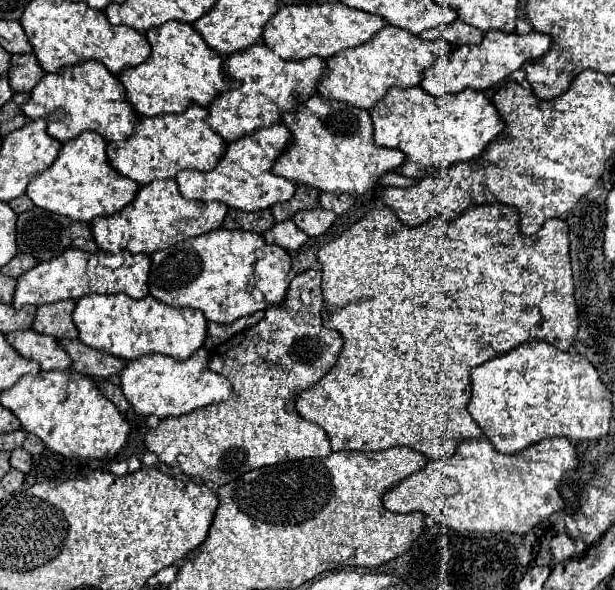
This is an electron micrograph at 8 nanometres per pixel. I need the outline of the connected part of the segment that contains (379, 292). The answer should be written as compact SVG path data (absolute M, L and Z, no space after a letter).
M503 203L469 207L455 221L447 221L437 215L435 219L429 219L427 223L413 229L403 225L393 209L383 207L383 209L369 211L361 221L351 225L341 237L323 245L317 253L317 259L323 269L323 297L325 297L323 323L331 329L337 329L343 335L345 345L333 371L329 371L319 381L319 385L303 391L297 397L295 405L297 405L297 411L305 419L319 423L327 431L333 451L345 451L345 449L347 451L385 451L391 447L407 445L415 451L421 451L429 459L449 457L457 451L457 447L463 441L479 439L483 435L483 431L479 429L479 425L473 423L473 417L467 411L467 403L471 397L471 371L475 367L527 341L545 341L545 343L555 345L561 351L569 351L579 331L579 311L575 305L575 283L573 283L571 259L569 259L569 227L563 219L547 219L541 231L537 231L531 237L523 237L523 233L519 233L519 211Z

